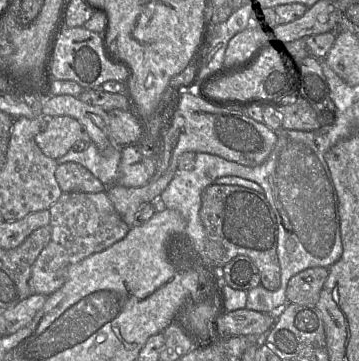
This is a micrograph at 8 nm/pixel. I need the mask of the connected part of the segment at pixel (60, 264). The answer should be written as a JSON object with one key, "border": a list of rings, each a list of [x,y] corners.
{"border":[[[62,193],[49,208],[52,236],[32,266],[29,286],[33,294],[50,296],[59,290],[67,278],[70,265],[101,252],[123,239],[131,226],[117,213],[107,193]]]}

